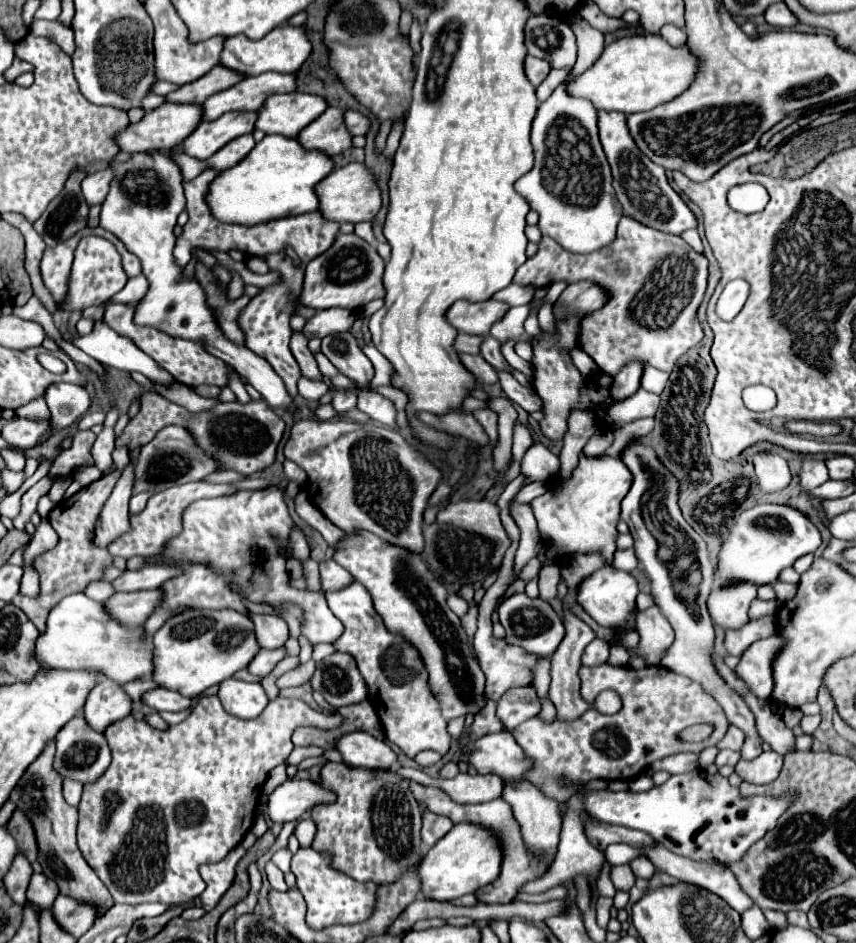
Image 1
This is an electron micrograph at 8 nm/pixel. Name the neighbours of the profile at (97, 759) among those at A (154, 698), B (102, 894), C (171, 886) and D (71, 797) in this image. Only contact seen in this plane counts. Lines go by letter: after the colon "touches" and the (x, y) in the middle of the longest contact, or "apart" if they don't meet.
A: apart
B: touches (52, 762)
C: touches (108, 765)
D: touches (75, 781)

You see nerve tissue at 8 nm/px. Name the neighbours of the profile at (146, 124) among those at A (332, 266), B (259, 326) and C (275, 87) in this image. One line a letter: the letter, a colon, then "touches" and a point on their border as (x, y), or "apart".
A: apart
B: apart
C: touches (201, 112)

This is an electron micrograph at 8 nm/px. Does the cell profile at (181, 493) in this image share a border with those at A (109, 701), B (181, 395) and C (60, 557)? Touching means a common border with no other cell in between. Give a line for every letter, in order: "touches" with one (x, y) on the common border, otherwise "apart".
A: apart
B: apart
C: touches (110, 553)

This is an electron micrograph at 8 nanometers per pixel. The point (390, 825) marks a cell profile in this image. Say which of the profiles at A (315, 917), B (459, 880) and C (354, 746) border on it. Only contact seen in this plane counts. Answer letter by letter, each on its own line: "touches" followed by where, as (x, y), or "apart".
A: touches (341, 870)
B: touches (421, 858)
C: touches (368, 766)

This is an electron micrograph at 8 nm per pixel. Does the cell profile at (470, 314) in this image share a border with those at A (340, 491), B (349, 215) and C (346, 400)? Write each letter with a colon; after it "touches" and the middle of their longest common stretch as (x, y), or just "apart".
A: apart
B: apart
C: apart

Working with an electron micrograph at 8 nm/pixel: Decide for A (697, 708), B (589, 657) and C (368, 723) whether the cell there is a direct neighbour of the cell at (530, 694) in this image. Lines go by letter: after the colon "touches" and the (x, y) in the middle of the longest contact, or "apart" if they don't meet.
A: touches (524, 721)
B: apart
C: apart

